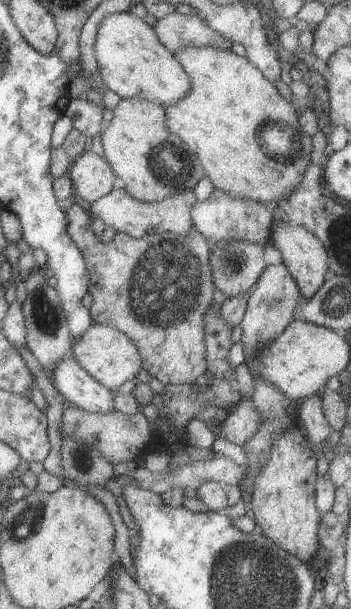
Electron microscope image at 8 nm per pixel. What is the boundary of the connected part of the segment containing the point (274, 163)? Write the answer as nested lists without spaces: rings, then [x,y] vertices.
[[[188,45],[184,47],[182,51],[173,53],[174,57],[178,60],[178,63],[186,69],[188,77],[194,79],[194,87],[192,87],[192,93],[188,93],[188,97],[176,101],[169,106],[166,105],[166,127],[168,131],[180,137],[180,139],[196,153],[198,161],[204,168],[205,175],[210,177],[210,181],[213,183],[215,189],[222,189],[224,193],[228,193],[232,199],[250,199],[250,201],[258,201],[258,203],[266,204],[268,206],[275,206],[279,199],[287,199],[290,197],[290,193],[300,185],[300,181],[304,179],[304,173],[308,169],[311,160],[315,160],[313,155],[312,137],[306,135],[299,122],[299,115],[297,109],[286,101],[282,95],[278,92],[275,83],[268,81],[258,67],[256,67],[246,56],[240,56],[234,53],[230,48],[216,49],[216,47],[196,47],[196,45]]]

